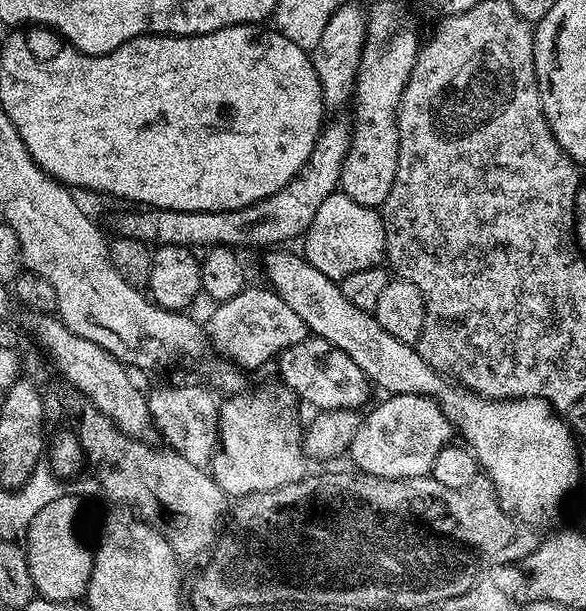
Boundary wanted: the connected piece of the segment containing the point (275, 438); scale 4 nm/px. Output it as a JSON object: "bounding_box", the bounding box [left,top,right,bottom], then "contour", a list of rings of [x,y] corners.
{"bounding_box":[209,382,309,497],"contour":[[[282,382],[274,383],[256,392],[230,395],[220,403],[219,442],[211,455],[209,471],[228,497],[277,490],[308,475],[309,460],[303,450],[299,416],[295,413],[297,397]]]}

